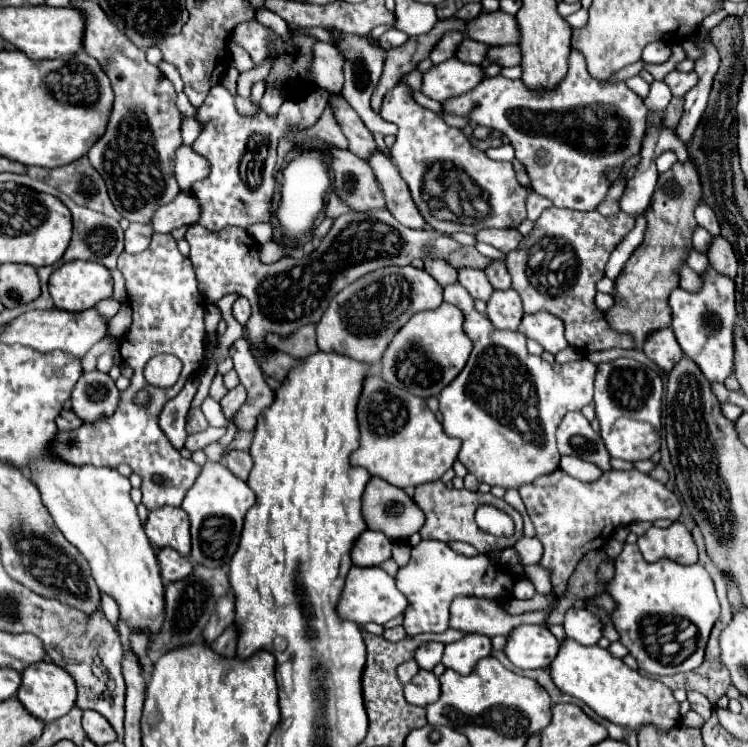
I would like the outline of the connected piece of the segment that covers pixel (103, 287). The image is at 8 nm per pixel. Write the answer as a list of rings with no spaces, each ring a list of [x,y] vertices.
[[[69,262],[51,274],[49,292],[55,308],[83,312],[93,308],[99,300],[111,298],[111,272],[97,262]]]

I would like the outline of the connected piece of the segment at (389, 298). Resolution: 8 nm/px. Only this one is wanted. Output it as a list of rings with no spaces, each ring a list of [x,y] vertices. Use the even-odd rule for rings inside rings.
[[[397,266],[369,272],[369,276],[361,276],[361,280],[355,280],[333,298],[333,304],[317,324],[317,346],[323,352],[337,352],[357,362],[377,364],[409,316],[439,308],[441,302],[441,284],[421,268]]]

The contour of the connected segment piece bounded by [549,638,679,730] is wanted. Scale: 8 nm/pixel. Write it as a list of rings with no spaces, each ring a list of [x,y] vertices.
[[[565,638],[555,660],[549,664],[549,672],[561,692],[583,700],[601,718],[607,718],[619,726],[637,730],[645,724],[653,724],[659,730],[669,730],[679,724],[679,702],[673,698],[673,692],[665,688],[665,684],[655,678],[641,676],[621,658],[611,656],[597,644],[581,646],[575,640]]]

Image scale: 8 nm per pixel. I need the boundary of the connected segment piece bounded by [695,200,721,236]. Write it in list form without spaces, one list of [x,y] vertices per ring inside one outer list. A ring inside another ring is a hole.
[[[701,200],[701,202],[697,204],[697,208],[695,208],[695,220],[697,220],[697,224],[701,224],[703,228],[707,228],[709,234],[719,236],[721,228],[719,228],[719,224],[717,224],[717,218],[715,218],[713,210],[707,206],[705,200]]]

